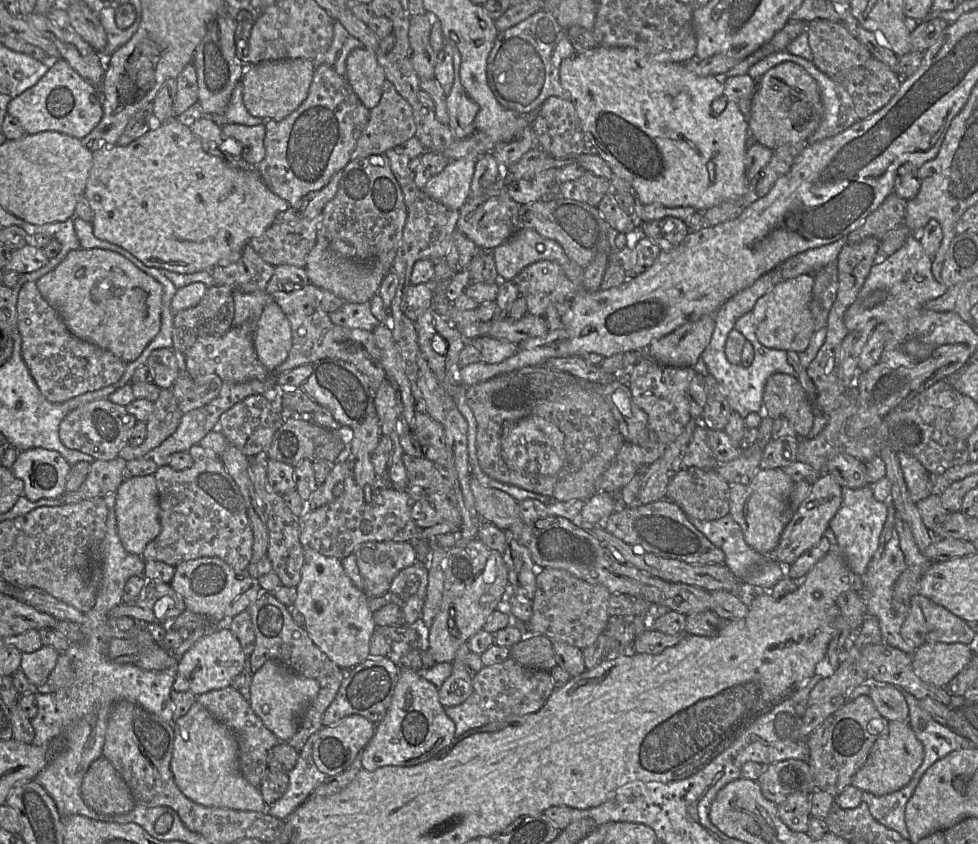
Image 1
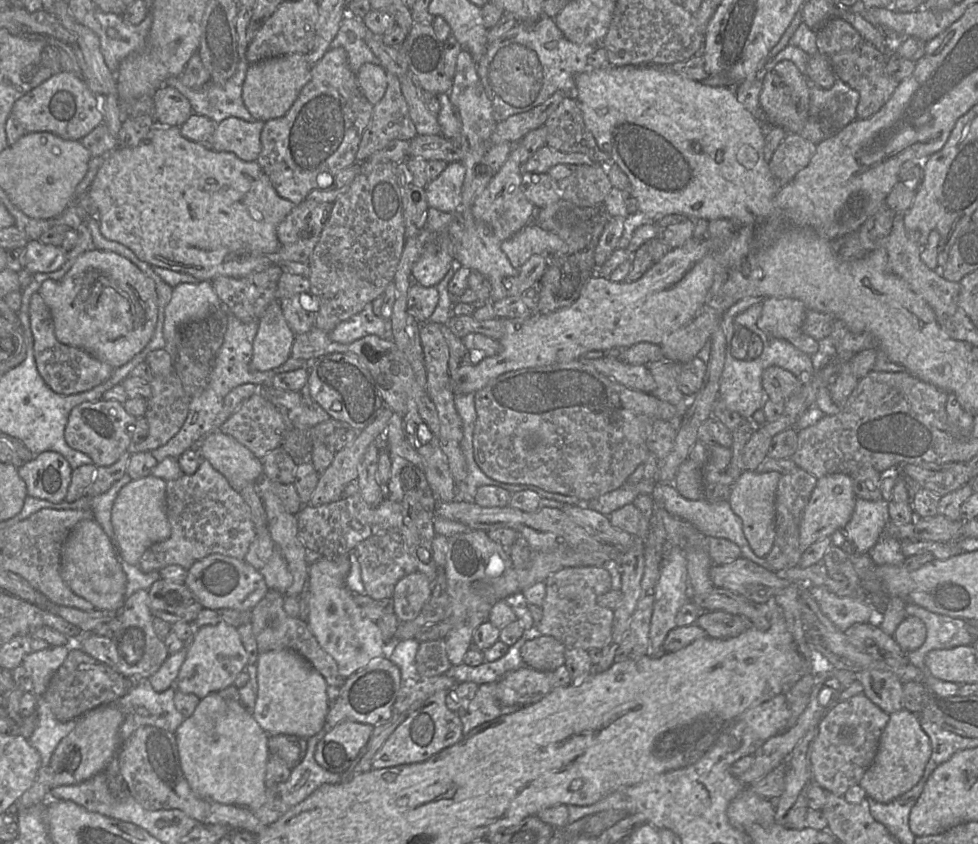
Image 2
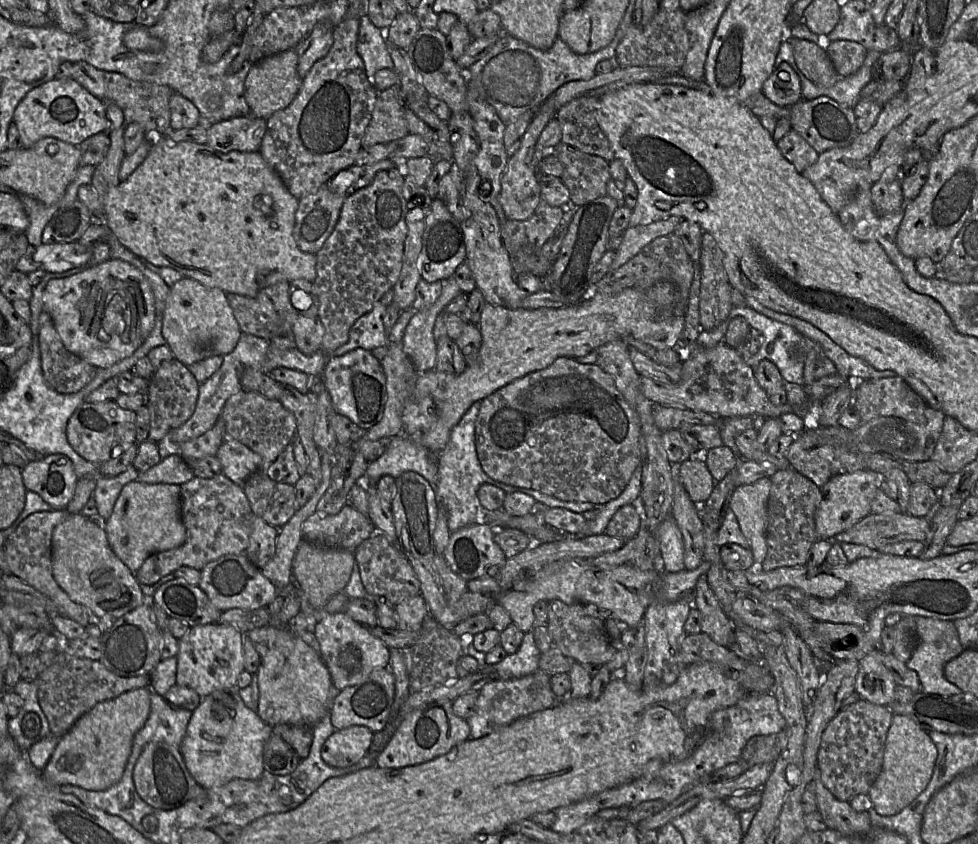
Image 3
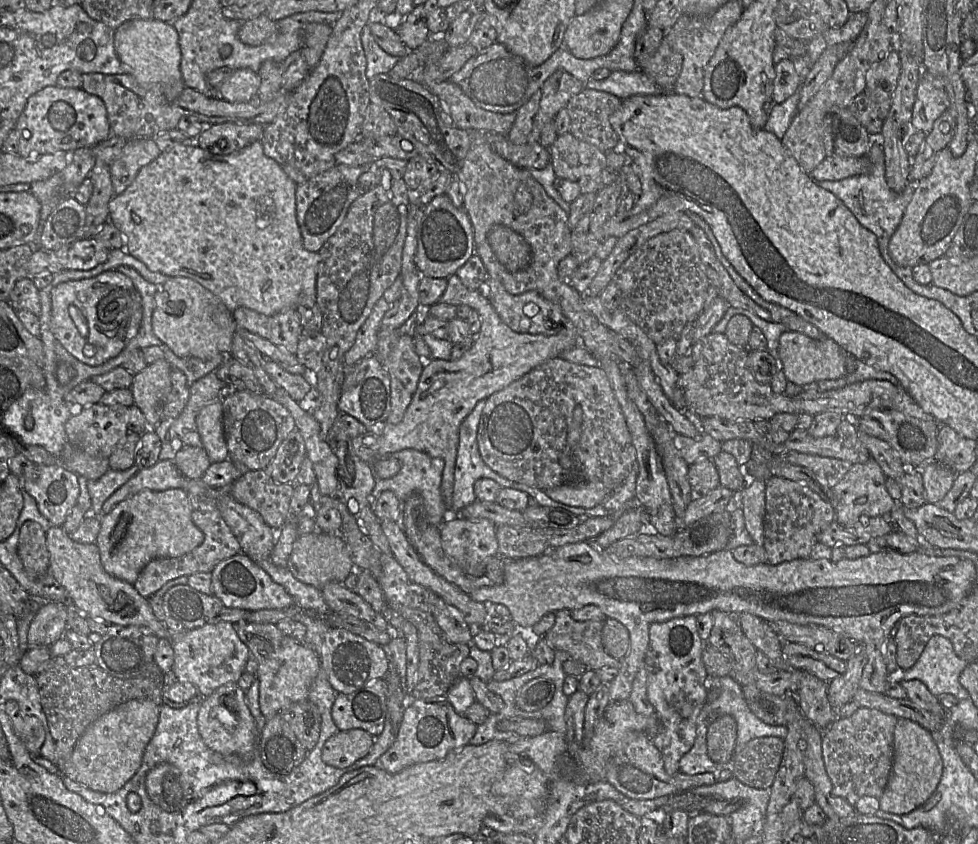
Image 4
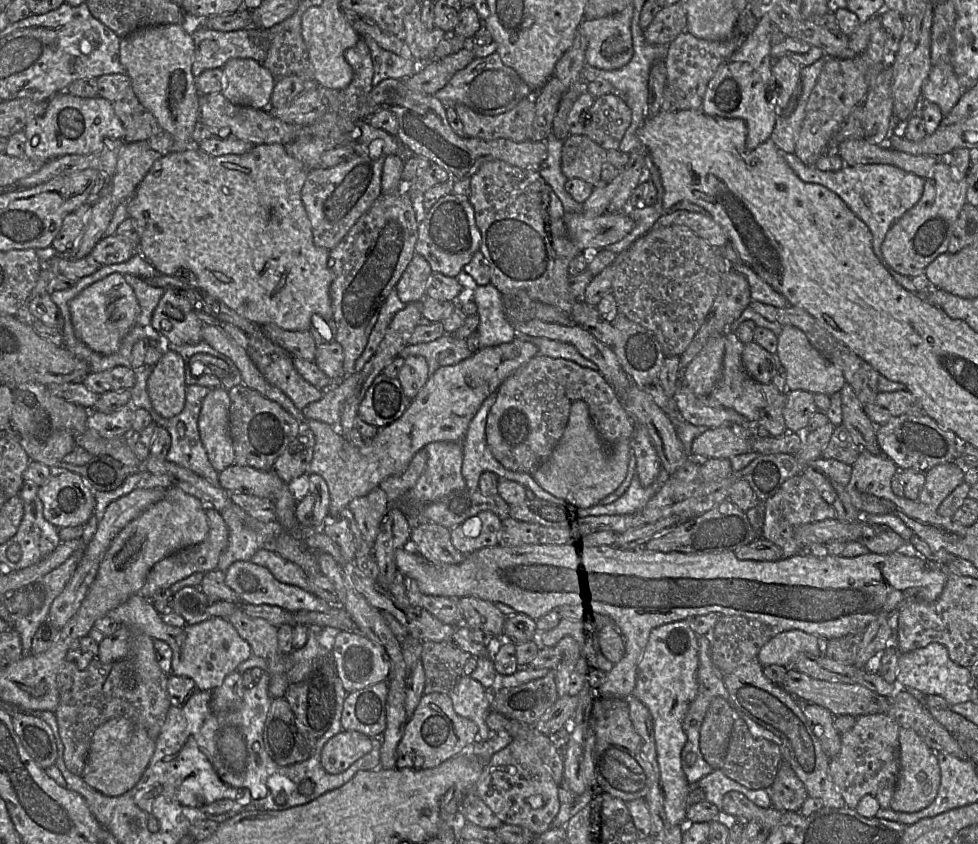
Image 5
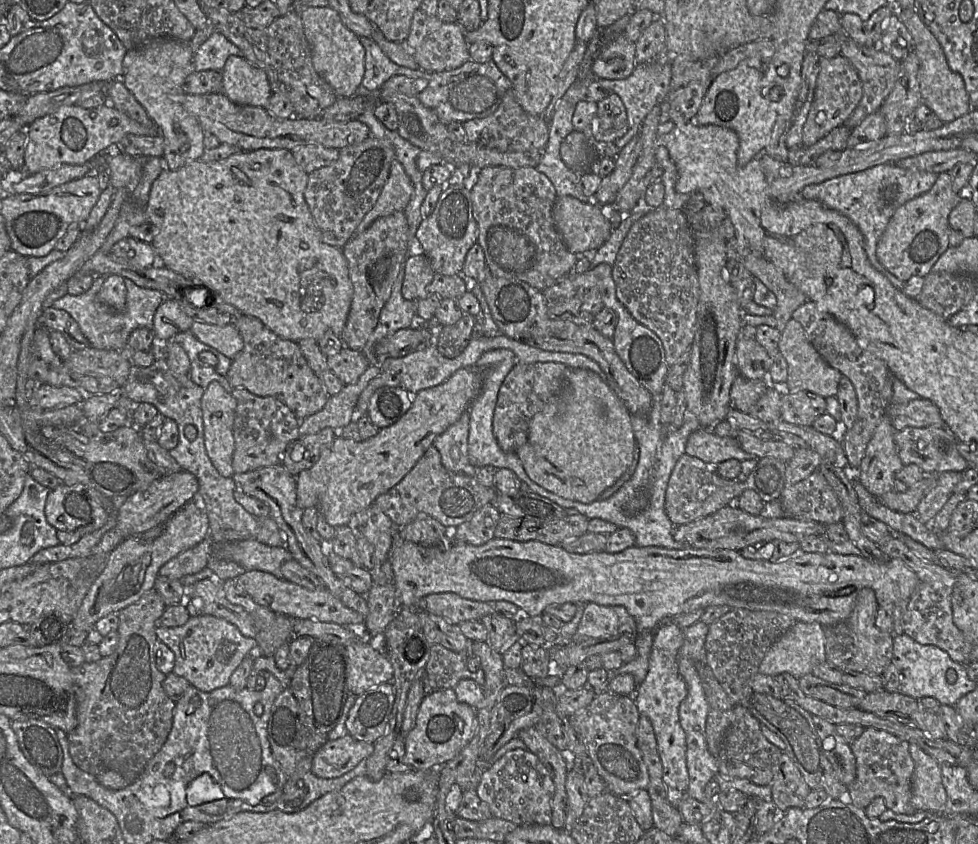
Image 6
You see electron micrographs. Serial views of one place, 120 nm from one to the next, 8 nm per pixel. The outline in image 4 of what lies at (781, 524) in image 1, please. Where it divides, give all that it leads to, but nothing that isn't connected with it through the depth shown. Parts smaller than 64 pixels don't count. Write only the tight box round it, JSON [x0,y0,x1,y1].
[736,479,765,545]

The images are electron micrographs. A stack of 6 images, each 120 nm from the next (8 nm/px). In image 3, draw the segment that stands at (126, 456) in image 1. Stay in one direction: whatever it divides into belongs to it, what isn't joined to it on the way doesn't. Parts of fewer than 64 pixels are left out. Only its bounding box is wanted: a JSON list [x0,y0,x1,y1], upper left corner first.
[145,358,199,443]

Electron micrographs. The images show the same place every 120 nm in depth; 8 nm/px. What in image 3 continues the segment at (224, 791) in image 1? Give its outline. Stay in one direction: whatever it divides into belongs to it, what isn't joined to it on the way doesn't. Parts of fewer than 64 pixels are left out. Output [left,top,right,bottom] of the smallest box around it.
[180,686,272,790]

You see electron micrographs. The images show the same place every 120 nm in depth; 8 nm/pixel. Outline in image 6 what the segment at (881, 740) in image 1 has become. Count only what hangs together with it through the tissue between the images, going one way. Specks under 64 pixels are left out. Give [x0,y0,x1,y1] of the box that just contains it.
[909,743,947,812]

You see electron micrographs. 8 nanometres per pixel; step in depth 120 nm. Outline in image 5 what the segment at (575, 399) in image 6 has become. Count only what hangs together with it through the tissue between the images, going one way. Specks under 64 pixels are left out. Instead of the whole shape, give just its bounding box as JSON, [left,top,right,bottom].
[531,400,632,507]

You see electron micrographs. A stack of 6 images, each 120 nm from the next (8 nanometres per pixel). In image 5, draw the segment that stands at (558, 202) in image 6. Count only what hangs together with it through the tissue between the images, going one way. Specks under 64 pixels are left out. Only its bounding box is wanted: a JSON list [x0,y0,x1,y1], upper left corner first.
[564,212,634,253]

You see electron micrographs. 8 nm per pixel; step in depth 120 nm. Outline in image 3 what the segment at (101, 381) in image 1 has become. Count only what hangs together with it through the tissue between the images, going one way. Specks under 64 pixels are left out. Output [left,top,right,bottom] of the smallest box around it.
[38,310,98,394]

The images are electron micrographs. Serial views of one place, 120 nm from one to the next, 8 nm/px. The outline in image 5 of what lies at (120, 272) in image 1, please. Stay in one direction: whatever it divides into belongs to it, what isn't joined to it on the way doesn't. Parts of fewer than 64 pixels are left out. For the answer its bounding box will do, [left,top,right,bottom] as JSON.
[69,273,140,355]

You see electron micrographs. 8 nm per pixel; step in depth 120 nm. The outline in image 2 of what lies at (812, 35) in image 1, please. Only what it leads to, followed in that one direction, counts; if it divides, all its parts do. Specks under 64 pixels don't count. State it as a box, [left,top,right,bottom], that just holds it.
[816,17,863,58]

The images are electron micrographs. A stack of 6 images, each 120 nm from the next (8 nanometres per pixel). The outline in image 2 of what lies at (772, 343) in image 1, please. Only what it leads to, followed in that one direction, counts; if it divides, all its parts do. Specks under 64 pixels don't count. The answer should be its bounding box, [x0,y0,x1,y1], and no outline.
[757,298,818,356]

